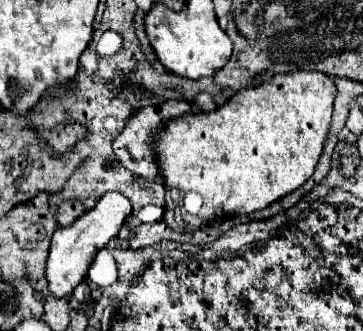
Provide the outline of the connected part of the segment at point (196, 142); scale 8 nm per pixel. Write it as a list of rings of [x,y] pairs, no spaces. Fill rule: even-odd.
[[[295,71],[285,75],[275,75],[259,87],[241,89],[225,105],[215,111],[185,113],[177,119],[169,119],[165,129],[155,135],[153,151],[159,163],[159,175],[165,185],[165,223],[175,231],[195,231],[207,221],[225,215],[247,215],[269,207],[283,195],[299,189],[311,175],[321,157],[323,141],[331,125],[335,99],[333,81],[319,71]],[[187,193],[197,193],[201,197],[201,207],[197,211],[181,209],[181,199]]]

